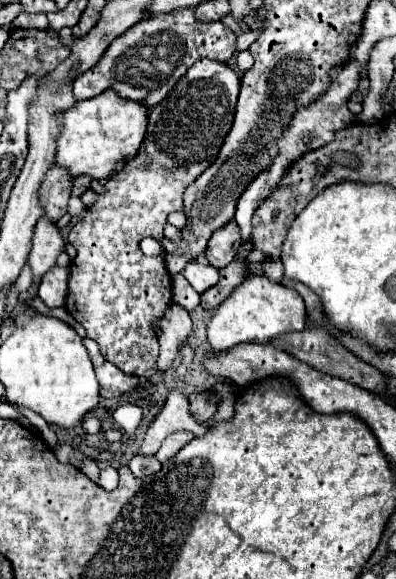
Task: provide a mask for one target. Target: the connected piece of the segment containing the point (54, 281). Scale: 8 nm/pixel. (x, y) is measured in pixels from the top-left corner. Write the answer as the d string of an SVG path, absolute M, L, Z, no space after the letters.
M54 269L52 273L46 273L42 279L42 285L38 289L38 297L48 309L62 307L66 301L66 281L68 281L68 269Z

